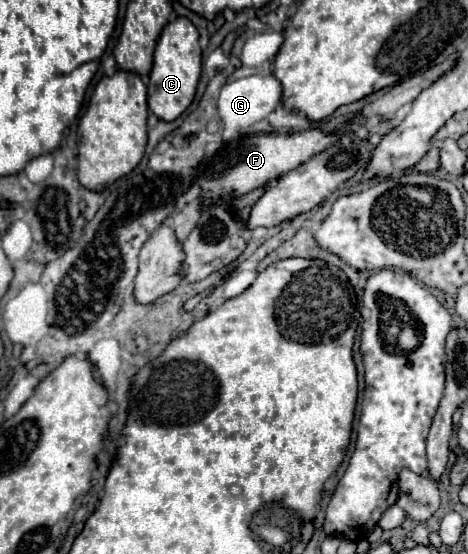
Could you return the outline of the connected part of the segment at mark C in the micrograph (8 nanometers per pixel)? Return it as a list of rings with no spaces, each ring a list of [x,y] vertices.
[[[188,18],[168,22],[158,38],[148,84],[148,108],[162,122],[174,122],[194,102],[196,86],[202,76],[202,48],[198,40],[200,36]]]

